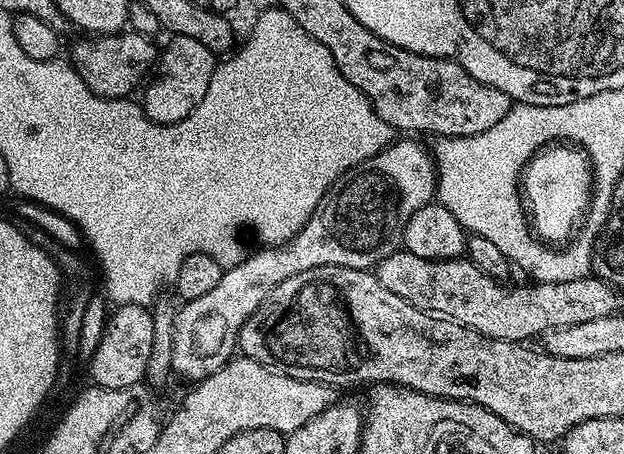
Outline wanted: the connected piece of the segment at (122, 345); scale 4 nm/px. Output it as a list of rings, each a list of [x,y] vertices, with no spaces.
[[[126,303],[117,306],[115,310],[104,327],[104,336],[97,341],[92,351],[88,371],[92,374],[91,382],[95,386],[127,391],[137,386],[146,373],[150,348],[154,345],[154,321],[148,307]]]

